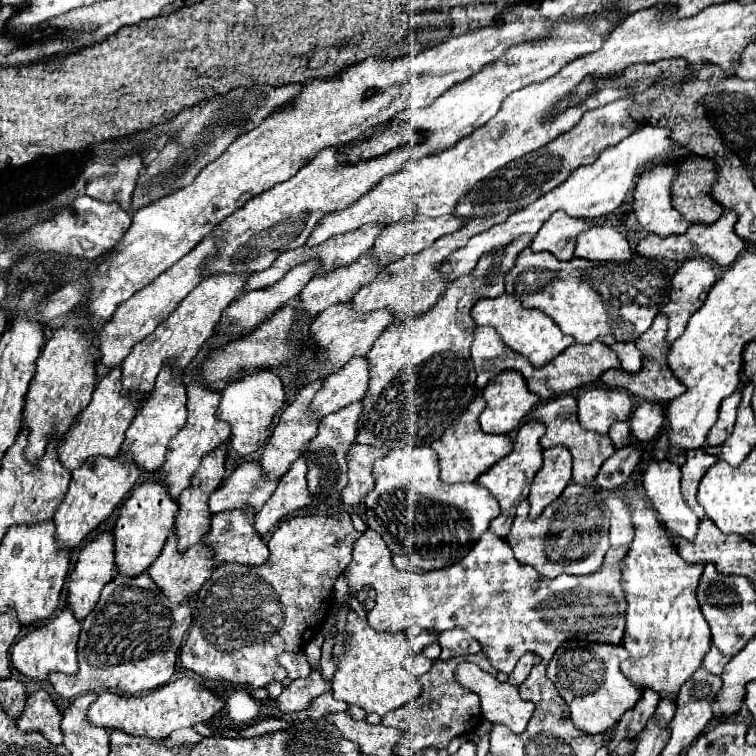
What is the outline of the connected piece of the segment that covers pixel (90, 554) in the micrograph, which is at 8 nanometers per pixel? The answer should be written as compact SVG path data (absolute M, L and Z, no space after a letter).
M103 532L99 534L93 542L89 542L87 546L83 546L79 550L79 558L77 564L69 576L67 582L67 604L69 610L73 610L77 620L83 620L97 604L101 588L105 584L109 584L109 580L115 578L115 552L113 552L113 534L111 532Z

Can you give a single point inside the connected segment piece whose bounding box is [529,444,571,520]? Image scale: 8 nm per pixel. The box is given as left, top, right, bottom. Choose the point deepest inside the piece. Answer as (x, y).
(555, 474)

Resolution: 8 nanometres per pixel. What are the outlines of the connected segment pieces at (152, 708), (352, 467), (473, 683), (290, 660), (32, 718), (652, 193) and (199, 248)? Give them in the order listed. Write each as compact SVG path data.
M179 678L163 688L157 688L141 696L119 696L115 692L103 692L87 710L87 722L101 728L121 730L131 736L145 736L153 740L167 738L177 728L191 728L195 724L207 724L215 714L221 712L225 702L209 692L193 678Z
M353 444L347 452L347 464L349 464L349 484L342 490L341 499L344 504L355 506L363 500L367 492L373 490L373 462L377 458L377 448Z
M461 662L461 664L457 666L457 680L459 680L465 688L469 688L471 692L479 694L479 698L481 698L481 712L483 712L483 716L485 716L491 724L507 726L507 728L511 728L515 734L521 734L521 732L527 728L527 722L531 720L535 706L533 706L533 702L521 700L515 686L505 684L505 682L499 682L495 676L491 676L489 672L481 670L477 664L471 664L471 662Z
M283 652L279 656L281 660L281 666L289 672L287 678L289 680L297 680L297 678L305 678L307 672L309 672L309 662L305 658L305 654L291 654L291 652Z
M39 690L27 698L25 710L23 710L21 718L17 720L17 728L21 732L37 730L37 732L45 734L45 738L51 740L53 744L63 742L63 732L61 732L59 724L61 724L61 712L57 710L57 706L53 704L51 696L45 690Z
M659 164L657 168L651 168L649 172L641 174L641 180L635 186L633 192L633 212L639 220L639 224L653 234L659 236L671 236L671 234L683 234L689 228L689 222L671 206L671 184L677 176L677 168L673 168L671 164L663 166Z
M211 238L201 240L187 256L183 256L177 264L173 264L169 270L159 274L149 286L145 286L143 290L133 294L127 302L123 302L117 308L113 320L107 322L99 332L99 354L101 354L99 362L107 370L121 366L125 356L131 352L131 348L137 342L141 342L147 334L151 334L179 306L179 302L201 282L201 266L213 250L215 250L215 244Z

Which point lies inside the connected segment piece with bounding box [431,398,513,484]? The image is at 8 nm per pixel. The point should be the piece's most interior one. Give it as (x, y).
(464, 453)

